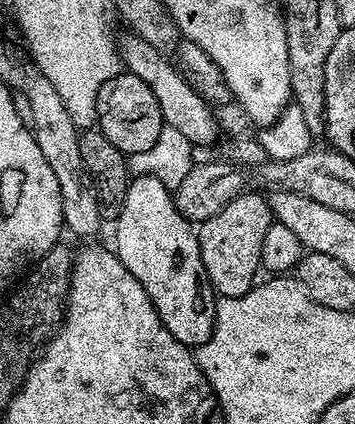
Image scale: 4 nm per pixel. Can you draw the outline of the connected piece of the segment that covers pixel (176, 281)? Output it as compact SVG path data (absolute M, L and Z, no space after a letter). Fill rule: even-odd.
M135 176L127 185L125 202L113 224L113 251L125 270L141 282L145 294L149 294L165 330L182 344L204 344L215 329L217 293L208 282L201 262L196 229L177 210L172 189L152 176Z

